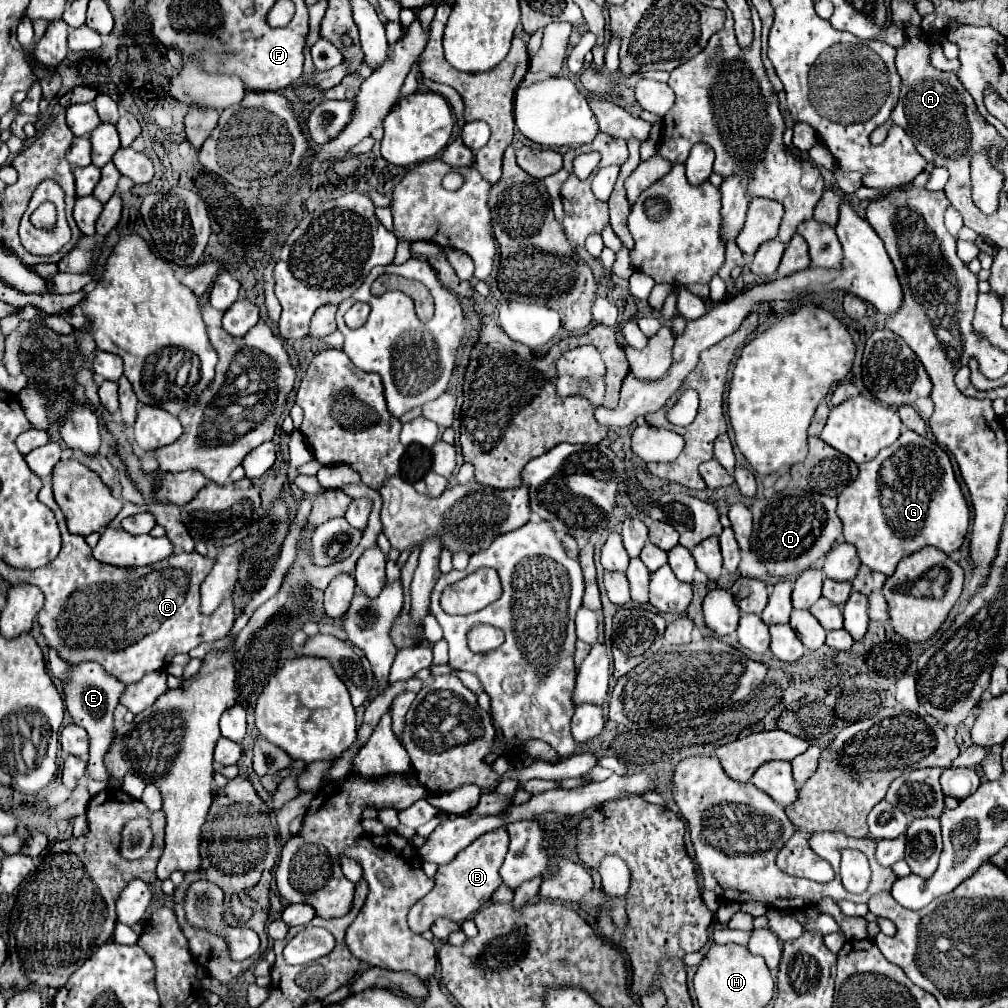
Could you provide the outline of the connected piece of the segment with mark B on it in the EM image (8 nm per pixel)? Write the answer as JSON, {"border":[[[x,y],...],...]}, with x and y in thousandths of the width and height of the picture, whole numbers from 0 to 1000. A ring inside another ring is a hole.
{"border":[[[493,821],[475,829],[469,837],[457,843],[447,855],[438,857],[432,867],[432,881],[418,893],[414,893],[406,903],[406,921],[414,927],[420,927],[428,921],[428,917],[436,909],[443,909],[453,917],[461,915],[467,907],[471,907],[477,899],[485,897],[489,885],[497,879],[497,855],[503,847],[505,827],[501,821]]]}

